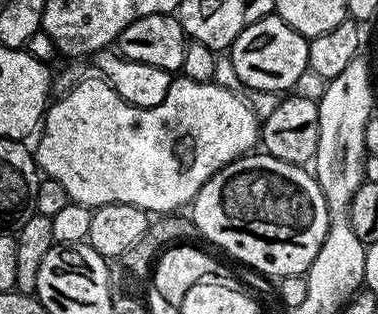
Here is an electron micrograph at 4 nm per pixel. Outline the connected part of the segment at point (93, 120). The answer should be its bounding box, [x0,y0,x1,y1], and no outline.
[33,76,260,215]

